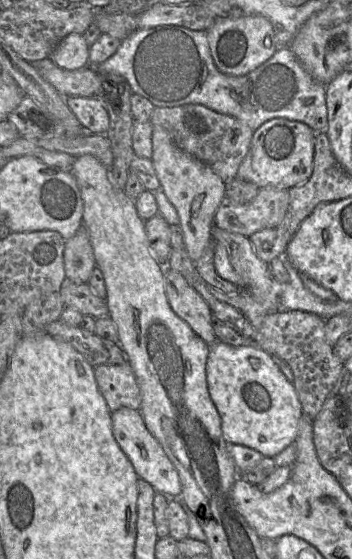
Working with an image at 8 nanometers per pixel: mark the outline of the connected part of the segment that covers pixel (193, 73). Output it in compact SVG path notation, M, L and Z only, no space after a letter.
M160 25L149 29L137 29L127 38L121 41L117 51L106 61L98 66L93 66L98 73L116 73L123 76L131 87L133 93L141 95L151 101L154 107L177 107L185 104L201 104L218 113L232 116L246 125L253 131L258 129L263 123L273 118L285 118L292 121L300 121L308 125L315 132L326 131L327 103L326 103L326 85L313 78L297 59L296 55L289 47L278 48L272 57L265 63L243 76L232 76L223 74L216 67L209 48L207 31L192 30L178 25Z

